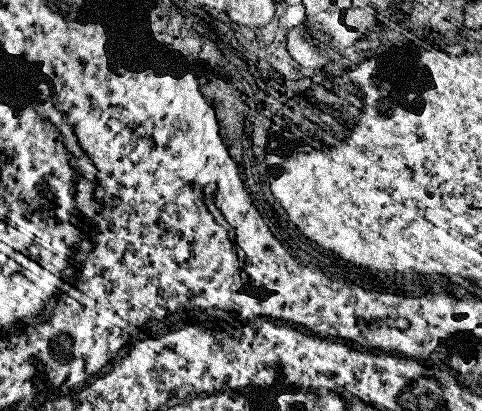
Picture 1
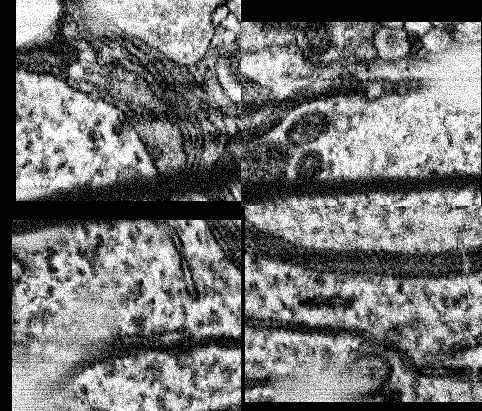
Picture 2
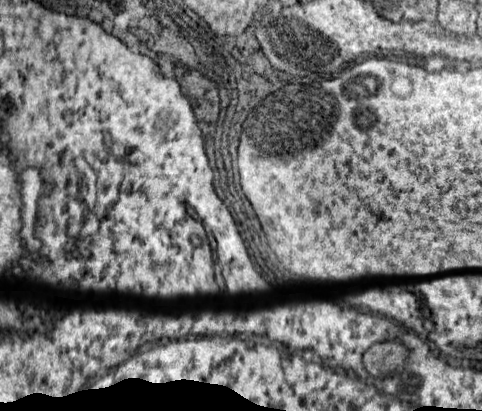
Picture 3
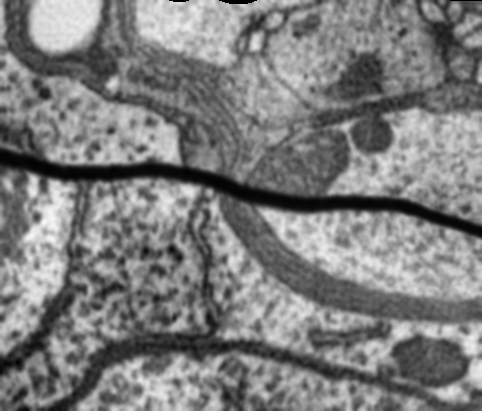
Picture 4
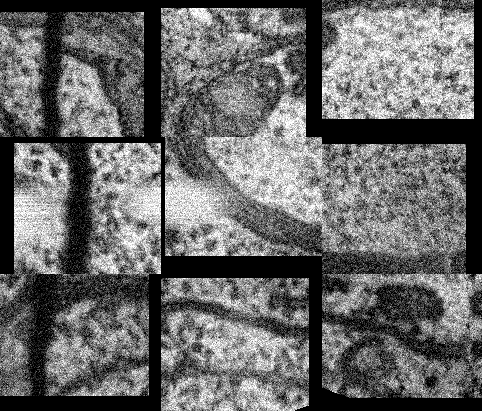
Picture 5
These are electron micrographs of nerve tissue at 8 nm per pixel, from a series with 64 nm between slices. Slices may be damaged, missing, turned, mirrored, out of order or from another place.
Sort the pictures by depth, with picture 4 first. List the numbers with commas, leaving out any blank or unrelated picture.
4, 5, 1, 2, 3

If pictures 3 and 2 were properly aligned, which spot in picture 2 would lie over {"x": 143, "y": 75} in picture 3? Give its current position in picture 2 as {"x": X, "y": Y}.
{"x": 100, "y": 128}

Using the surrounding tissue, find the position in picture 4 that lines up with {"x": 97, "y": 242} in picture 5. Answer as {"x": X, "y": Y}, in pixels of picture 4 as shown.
{"x": 140, "y": 271}

